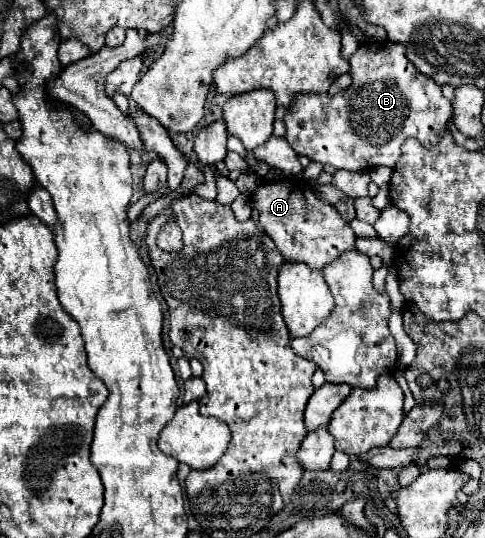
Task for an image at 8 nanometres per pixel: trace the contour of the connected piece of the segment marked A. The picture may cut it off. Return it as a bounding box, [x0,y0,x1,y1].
[251,179,357,271]

